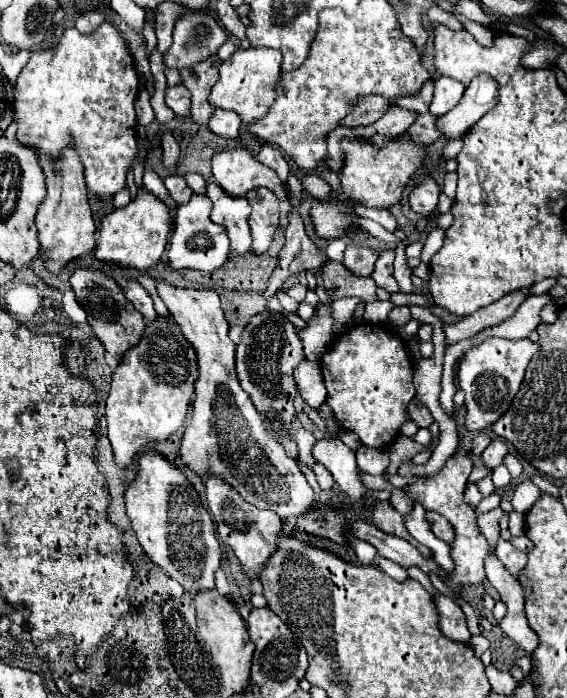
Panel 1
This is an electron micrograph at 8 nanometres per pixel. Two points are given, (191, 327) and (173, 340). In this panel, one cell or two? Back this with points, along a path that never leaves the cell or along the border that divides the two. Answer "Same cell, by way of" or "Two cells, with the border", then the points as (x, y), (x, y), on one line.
Two cells, with the border (170, 318), (180, 326), (185, 340), (192, 345), (193, 352), (196, 352), (197, 379), (194, 385), (195, 397), (193, 402), (191, 402), (188, 419)

